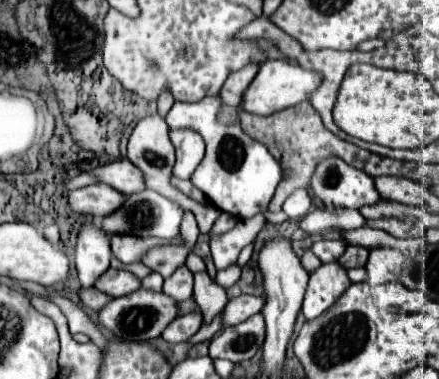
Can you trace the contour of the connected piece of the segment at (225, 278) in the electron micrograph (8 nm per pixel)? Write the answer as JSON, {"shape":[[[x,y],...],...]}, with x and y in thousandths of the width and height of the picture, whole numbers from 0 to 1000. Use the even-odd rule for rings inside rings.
{"shape":[[[531,697],[526,707],[517,707],[517,712],[503,712],[503,718],[494,718],[494,728],[490,728],[490,744],[503,755],[503,760],[513,760],[513,765],[522,765],[531,749],[540,749],[540,739],[544,739],[544,728],[549,728],[549,707],[540,702],[540,697]]]}

